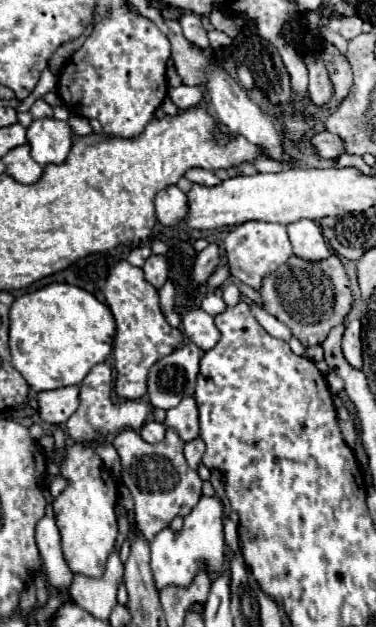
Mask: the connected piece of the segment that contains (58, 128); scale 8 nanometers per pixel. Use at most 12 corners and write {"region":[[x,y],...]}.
{"region":[[34,120],[26,138],[40,164],[62,164],[72,146],[68,122]]}

